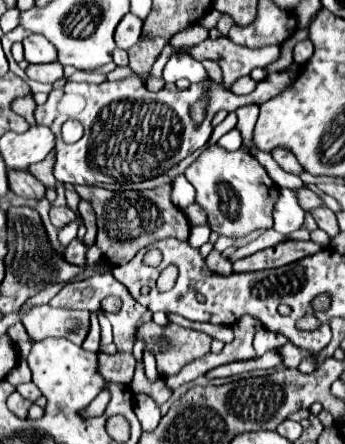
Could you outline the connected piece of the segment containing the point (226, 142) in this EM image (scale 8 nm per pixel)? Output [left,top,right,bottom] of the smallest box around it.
[219,130,241,152]

